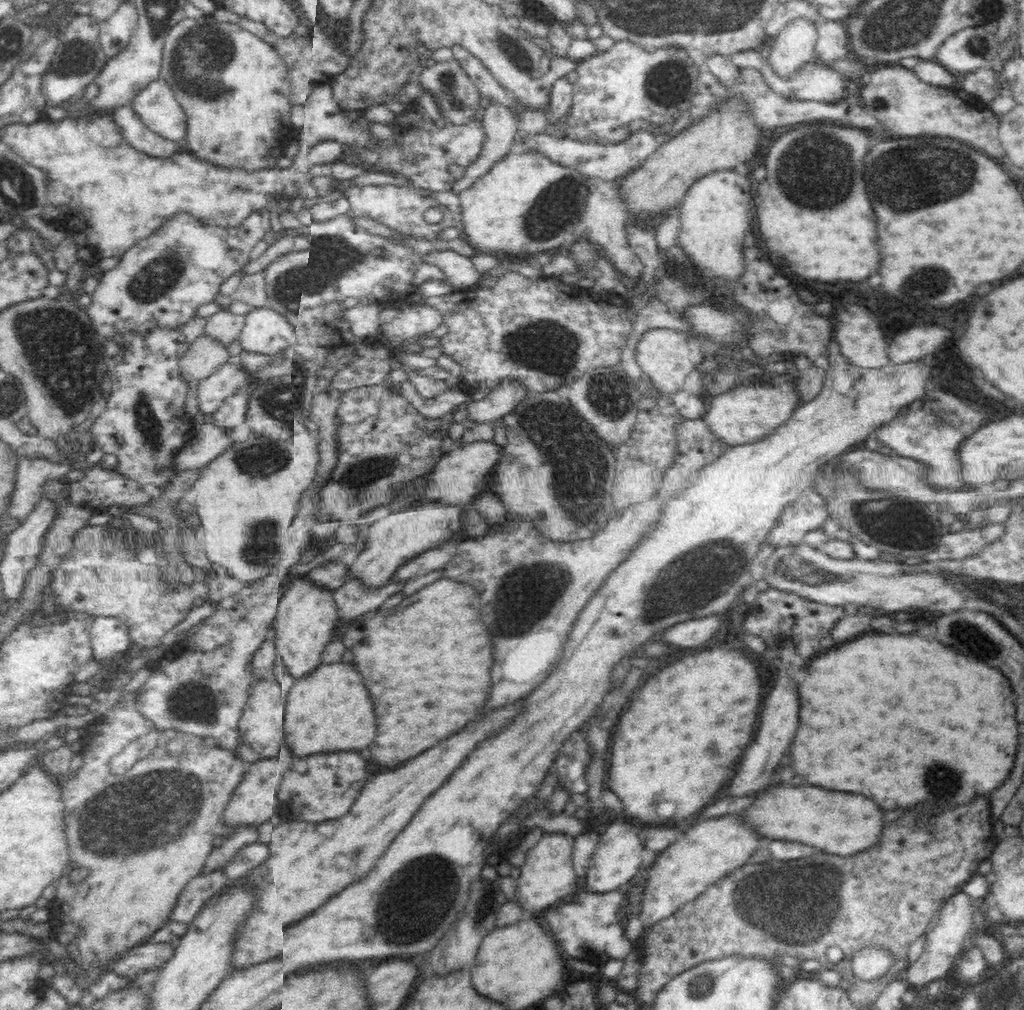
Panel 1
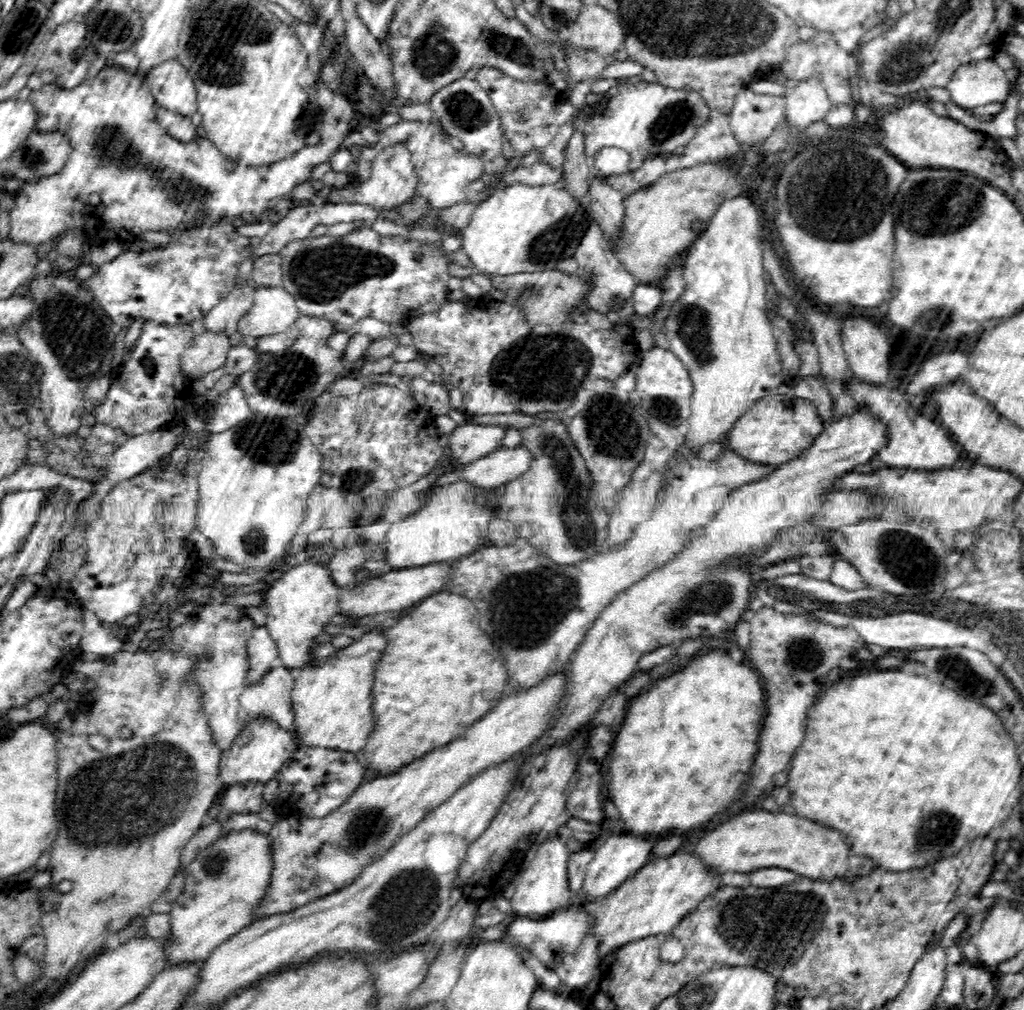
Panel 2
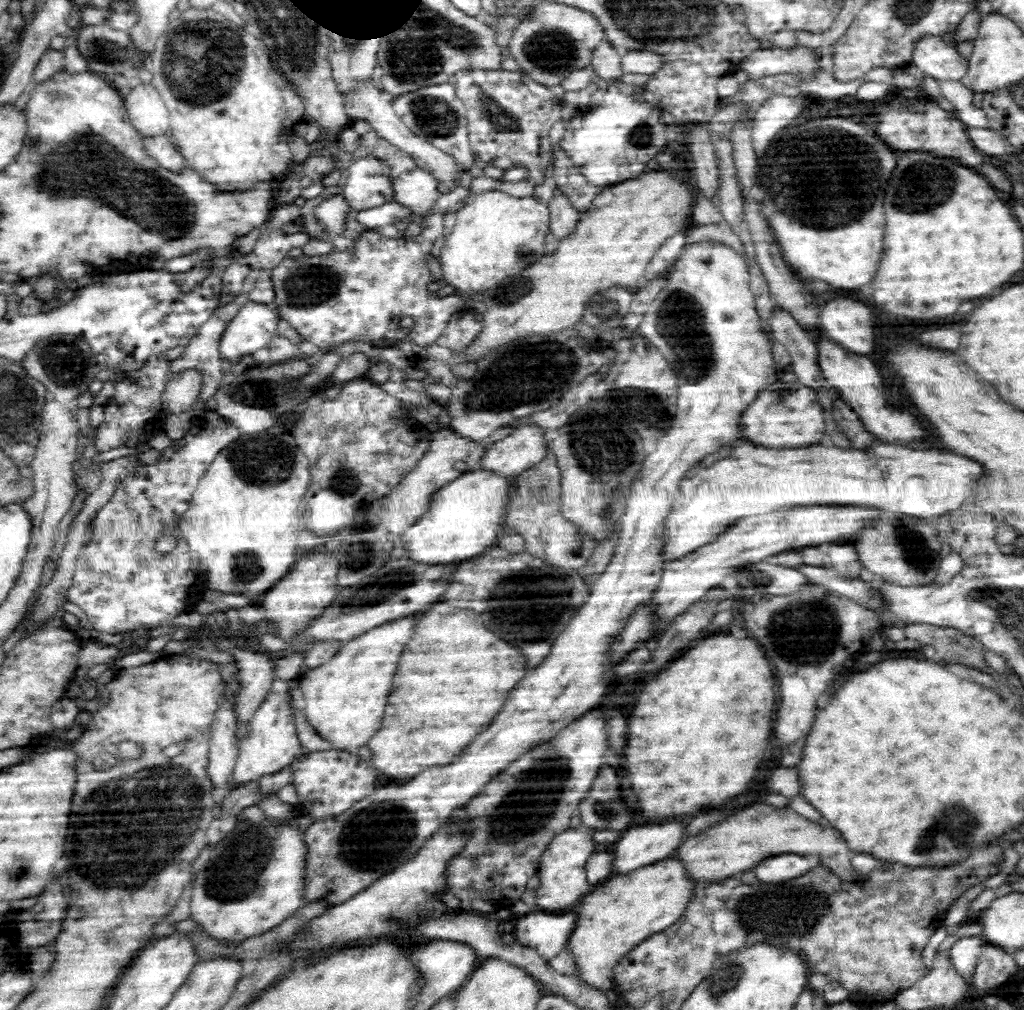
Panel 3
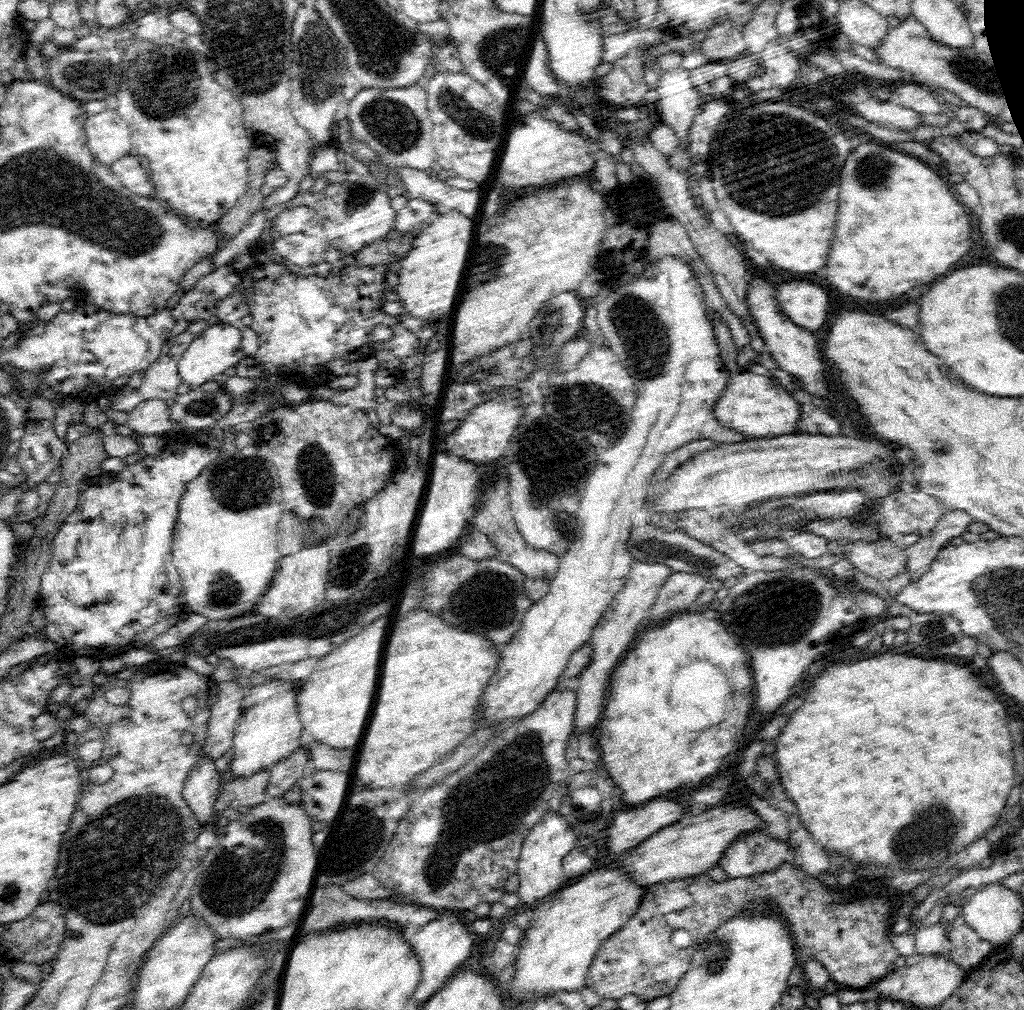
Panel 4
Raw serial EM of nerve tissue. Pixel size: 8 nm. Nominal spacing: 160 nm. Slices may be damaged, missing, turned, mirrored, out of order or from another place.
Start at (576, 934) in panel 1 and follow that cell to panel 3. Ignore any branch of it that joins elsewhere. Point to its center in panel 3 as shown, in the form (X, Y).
(547, 933)

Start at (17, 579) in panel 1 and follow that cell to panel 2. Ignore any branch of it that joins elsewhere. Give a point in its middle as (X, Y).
(18, 514)

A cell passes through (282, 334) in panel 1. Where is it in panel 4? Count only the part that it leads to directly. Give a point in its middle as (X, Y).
(219, 347)

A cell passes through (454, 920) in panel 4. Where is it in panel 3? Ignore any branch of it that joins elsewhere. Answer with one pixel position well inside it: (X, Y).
(446, 965)

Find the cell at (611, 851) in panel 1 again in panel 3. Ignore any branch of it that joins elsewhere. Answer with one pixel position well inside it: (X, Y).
(638, 848)

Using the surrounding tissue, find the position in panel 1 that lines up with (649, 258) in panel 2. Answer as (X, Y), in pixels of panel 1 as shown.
(634, 240)

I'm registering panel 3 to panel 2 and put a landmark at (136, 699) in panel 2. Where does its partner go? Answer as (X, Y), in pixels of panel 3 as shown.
(141, 715)

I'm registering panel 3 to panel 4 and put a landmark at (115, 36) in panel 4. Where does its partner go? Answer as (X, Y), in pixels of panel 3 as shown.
(158, 20)

